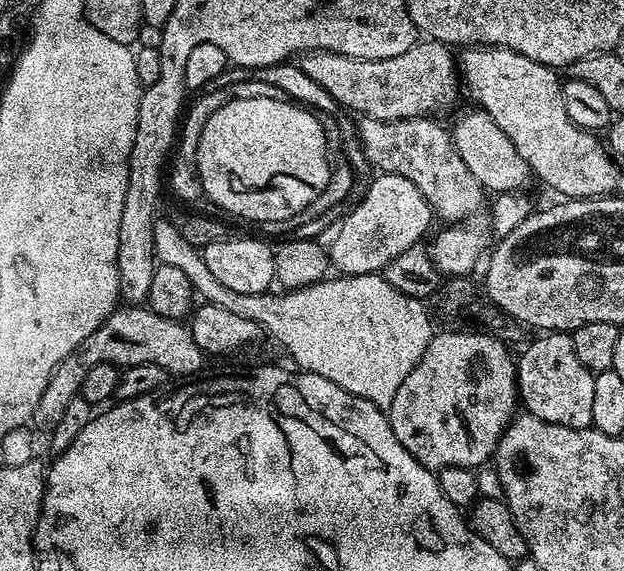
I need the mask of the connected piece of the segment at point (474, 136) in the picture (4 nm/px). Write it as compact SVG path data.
M473 110L466 112L452 127L452 139L454 148L464 160L464 166L476 174L476 178L481 182L483 189L487 193L497 194L499 192L516 192L525 189L525 184L532 180L532 173L528 162L520 158L520 150L512 146L508 134L492 122L492 118L486 112Z

